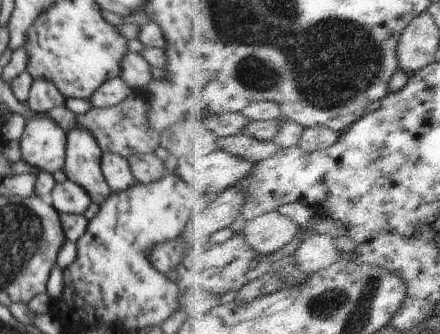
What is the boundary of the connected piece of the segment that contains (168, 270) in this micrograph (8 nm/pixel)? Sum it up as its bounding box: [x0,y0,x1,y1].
[150,238,194,277]

